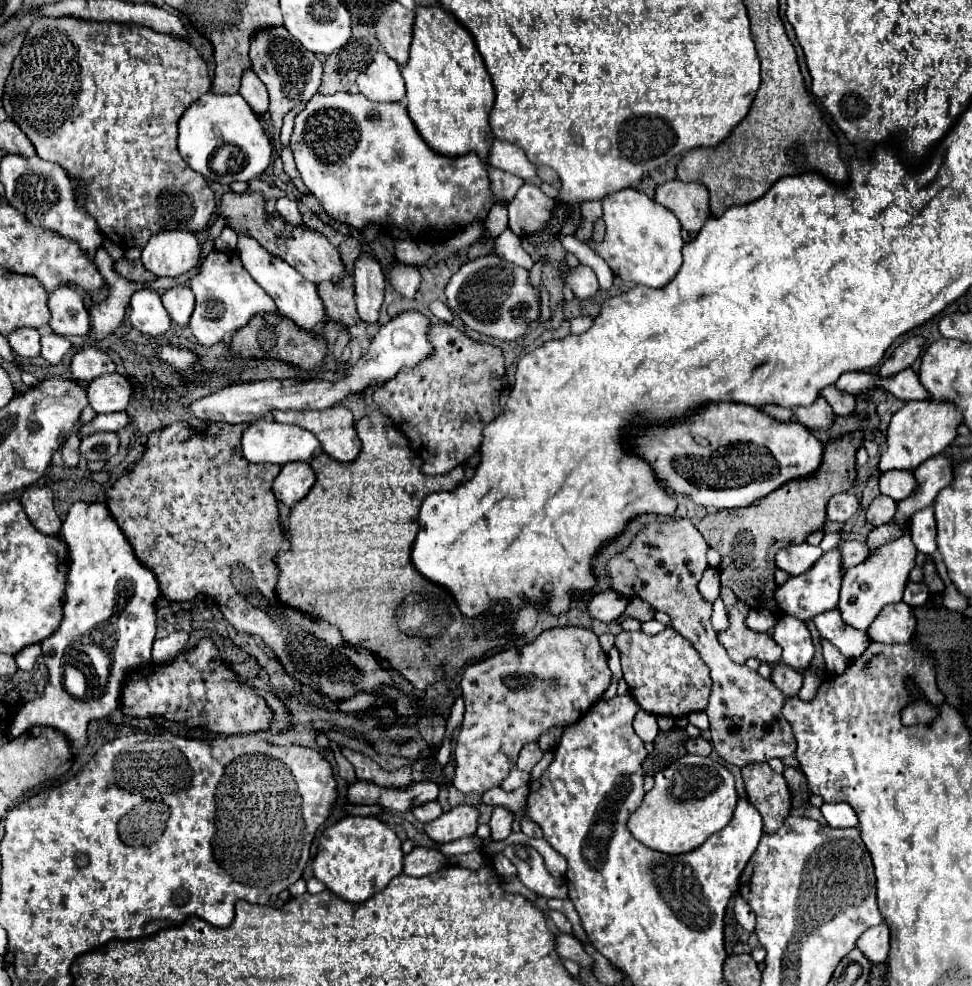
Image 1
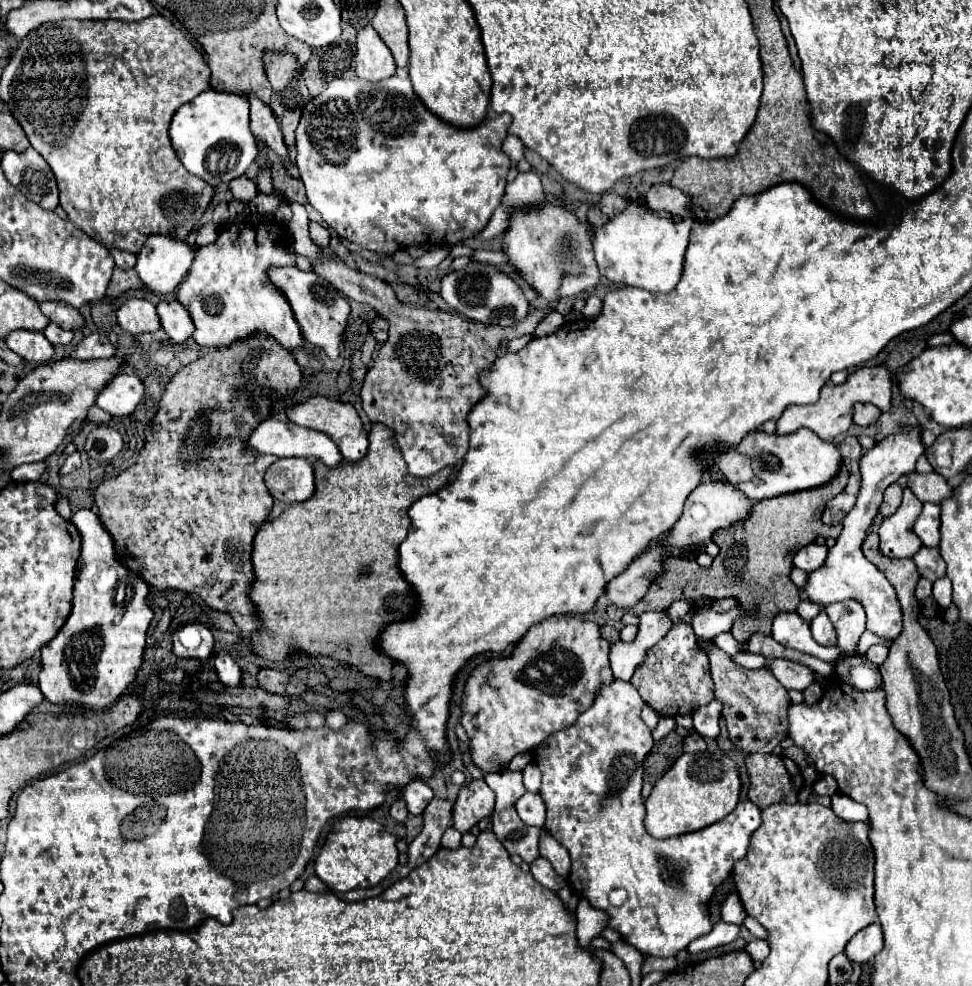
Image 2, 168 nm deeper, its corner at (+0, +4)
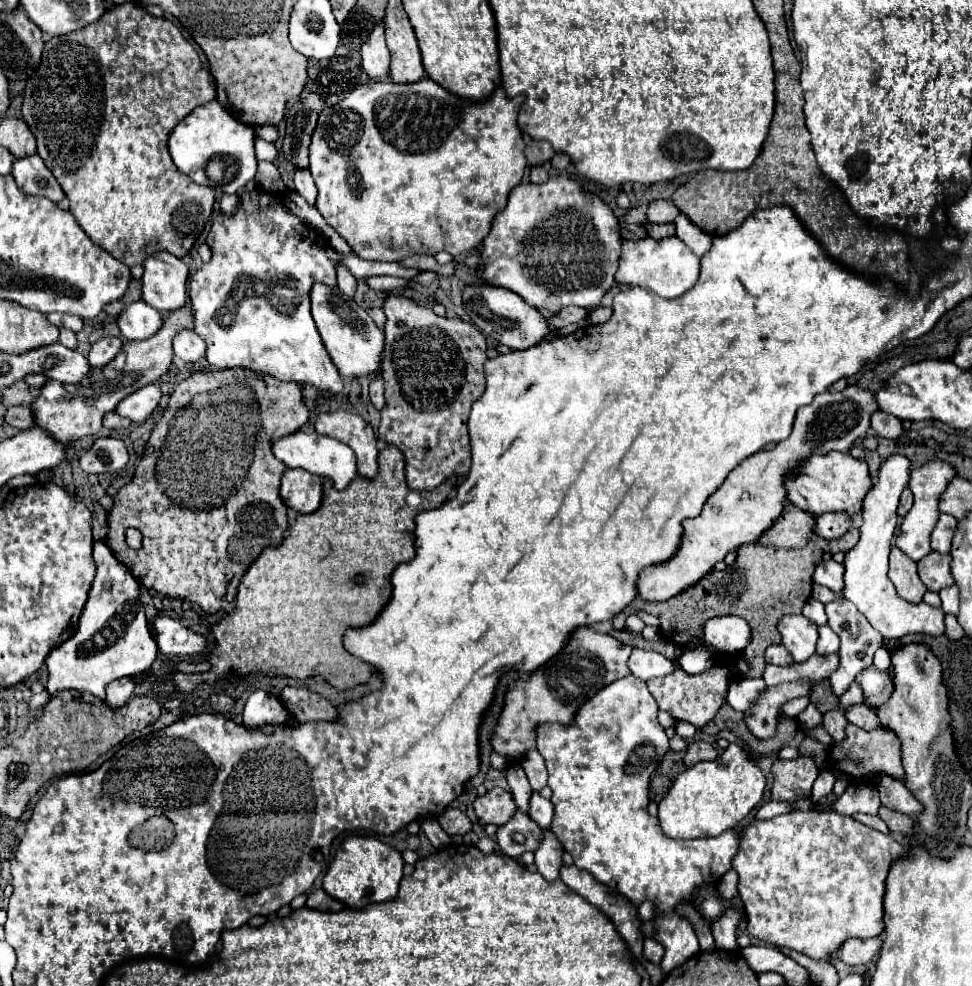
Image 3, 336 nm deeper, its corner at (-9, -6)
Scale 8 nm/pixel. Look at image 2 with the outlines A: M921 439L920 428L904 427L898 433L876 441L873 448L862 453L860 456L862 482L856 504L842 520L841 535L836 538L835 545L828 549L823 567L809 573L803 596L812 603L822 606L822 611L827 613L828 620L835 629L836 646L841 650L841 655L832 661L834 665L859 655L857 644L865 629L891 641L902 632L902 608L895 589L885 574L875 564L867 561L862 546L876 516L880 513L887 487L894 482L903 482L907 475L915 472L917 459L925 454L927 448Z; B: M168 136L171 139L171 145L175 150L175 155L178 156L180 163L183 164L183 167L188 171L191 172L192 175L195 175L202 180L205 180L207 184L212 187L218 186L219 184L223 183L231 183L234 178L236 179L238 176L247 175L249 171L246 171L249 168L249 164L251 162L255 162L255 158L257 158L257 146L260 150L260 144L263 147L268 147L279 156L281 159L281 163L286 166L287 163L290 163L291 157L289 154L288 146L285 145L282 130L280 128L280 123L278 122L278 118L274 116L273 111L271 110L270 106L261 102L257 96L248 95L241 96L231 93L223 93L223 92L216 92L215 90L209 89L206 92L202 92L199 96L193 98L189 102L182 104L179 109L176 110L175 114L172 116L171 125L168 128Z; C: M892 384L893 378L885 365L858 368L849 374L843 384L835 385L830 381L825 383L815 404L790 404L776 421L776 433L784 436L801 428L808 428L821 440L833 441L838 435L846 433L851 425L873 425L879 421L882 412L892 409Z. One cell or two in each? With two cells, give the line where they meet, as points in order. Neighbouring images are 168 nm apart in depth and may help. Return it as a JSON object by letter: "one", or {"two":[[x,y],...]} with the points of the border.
{"A":{"two":[[822,607],[827,603],[855,599],[862,606],[866,628]]},"B":{"two":[[248,97],[250,131],[259,144]]},"C":{"two":[[882,411],[873,403],[857,402],[853,407],[852,419],[854,424]]}}

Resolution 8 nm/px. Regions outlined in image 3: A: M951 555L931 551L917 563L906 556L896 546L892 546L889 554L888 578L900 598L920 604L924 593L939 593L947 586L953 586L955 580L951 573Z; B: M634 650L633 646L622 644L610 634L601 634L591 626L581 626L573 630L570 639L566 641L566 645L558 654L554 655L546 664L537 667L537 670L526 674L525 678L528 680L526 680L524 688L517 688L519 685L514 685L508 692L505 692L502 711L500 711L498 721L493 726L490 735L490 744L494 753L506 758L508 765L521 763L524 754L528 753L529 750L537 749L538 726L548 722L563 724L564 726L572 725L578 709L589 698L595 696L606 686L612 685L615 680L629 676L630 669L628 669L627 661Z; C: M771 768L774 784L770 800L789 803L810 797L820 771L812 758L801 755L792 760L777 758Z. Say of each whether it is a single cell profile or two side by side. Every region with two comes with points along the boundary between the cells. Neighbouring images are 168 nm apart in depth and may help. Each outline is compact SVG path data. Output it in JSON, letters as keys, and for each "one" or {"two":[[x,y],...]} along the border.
{"A":{"two":[[917,563],[916,571],[927,590]]},"B":"one","C":"one"}

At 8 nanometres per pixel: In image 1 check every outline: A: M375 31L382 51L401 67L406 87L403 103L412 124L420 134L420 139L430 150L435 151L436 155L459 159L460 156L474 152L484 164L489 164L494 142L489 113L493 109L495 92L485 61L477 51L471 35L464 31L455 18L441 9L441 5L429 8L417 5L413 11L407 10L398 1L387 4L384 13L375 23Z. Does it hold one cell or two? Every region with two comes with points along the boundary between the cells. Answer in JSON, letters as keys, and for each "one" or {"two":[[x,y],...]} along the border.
{"A":{"two":[[414,10],[415,16],[412,25],[409,55],[402,67]]}}

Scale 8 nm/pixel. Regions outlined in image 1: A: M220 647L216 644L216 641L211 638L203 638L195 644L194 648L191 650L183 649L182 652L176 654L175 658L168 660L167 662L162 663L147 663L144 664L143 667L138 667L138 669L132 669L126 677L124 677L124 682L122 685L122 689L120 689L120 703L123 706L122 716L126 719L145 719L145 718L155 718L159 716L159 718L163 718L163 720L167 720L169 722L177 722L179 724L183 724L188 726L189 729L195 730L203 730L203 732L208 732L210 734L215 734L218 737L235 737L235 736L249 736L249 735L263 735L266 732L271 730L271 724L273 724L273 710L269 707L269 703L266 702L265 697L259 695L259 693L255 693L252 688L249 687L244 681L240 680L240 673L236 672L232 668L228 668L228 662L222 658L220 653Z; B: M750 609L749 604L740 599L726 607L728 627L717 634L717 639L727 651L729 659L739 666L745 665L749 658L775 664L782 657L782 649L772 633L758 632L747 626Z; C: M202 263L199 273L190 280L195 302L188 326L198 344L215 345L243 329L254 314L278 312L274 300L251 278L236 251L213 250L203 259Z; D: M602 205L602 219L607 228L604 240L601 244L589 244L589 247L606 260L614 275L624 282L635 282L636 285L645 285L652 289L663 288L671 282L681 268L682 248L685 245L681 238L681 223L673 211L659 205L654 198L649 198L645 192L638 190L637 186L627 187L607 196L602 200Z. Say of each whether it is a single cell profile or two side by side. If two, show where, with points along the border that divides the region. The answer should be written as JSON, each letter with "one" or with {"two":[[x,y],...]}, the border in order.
{"A":"one","B":"one","C":"one","D":"one"}

